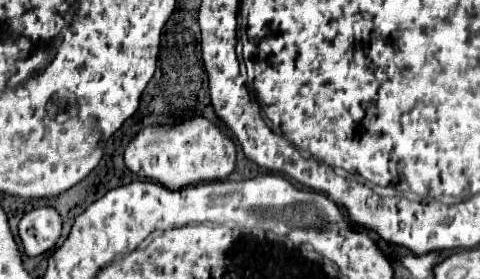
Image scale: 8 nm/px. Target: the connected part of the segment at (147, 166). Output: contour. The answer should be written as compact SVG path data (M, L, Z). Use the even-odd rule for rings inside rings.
M192 116L172 126L142 128L124 150L124 164L134 174L158 180L166 188L184 188L204 180L226 180L236 168L236 146L208 118Z

